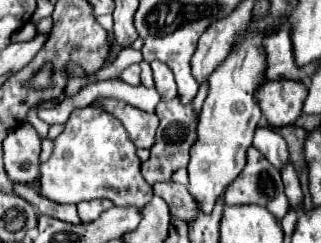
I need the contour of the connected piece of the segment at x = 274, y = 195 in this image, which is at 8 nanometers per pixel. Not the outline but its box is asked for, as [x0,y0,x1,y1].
[223,147,289,221]

